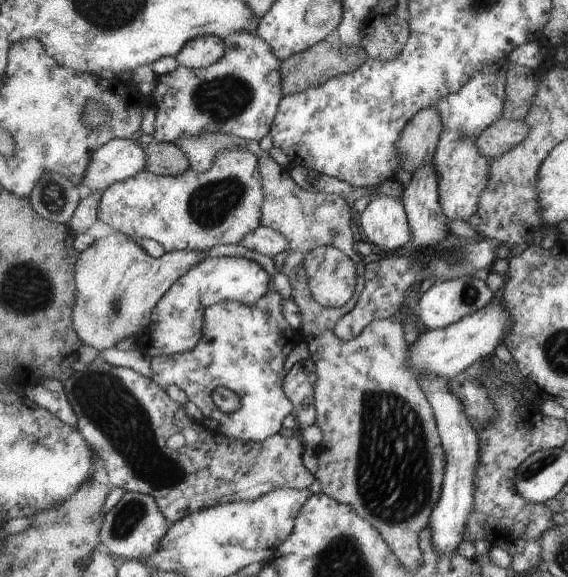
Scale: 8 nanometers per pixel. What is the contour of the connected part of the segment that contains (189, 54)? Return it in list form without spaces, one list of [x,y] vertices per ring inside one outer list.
[[[200,36],[192,40],[175,57],[179,64],[190,69],[202,69],[219,62],[226,55],[226,40],[218,36]]]

